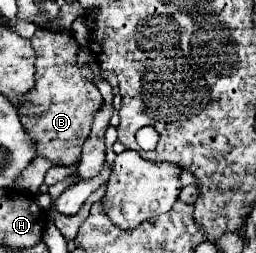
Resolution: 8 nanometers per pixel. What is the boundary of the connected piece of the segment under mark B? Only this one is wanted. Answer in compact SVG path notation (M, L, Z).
M37 28L31 44L37 54L35 88L23 98L19 116L27 134L37 144L37 156L45 156L57 166L71 166L81 156L81 146L89 138L93 118L103 106L103 98L97 86L81 76L77 66L79 42L67 30Z

